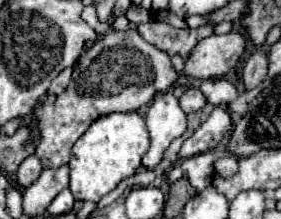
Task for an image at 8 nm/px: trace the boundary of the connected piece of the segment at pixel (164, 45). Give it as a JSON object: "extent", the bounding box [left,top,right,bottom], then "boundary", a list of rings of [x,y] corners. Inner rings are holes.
{"extent":[137,21,213,59],"boundary":[[[149,21],[149,23],[141,23],[137,31],[145,41],[159,47],[167,55],[181,55],[183,59],[187,59],[195,43],[213,33],[213,25],[209,23],[197,29],[175,29],[163,21]]]}

